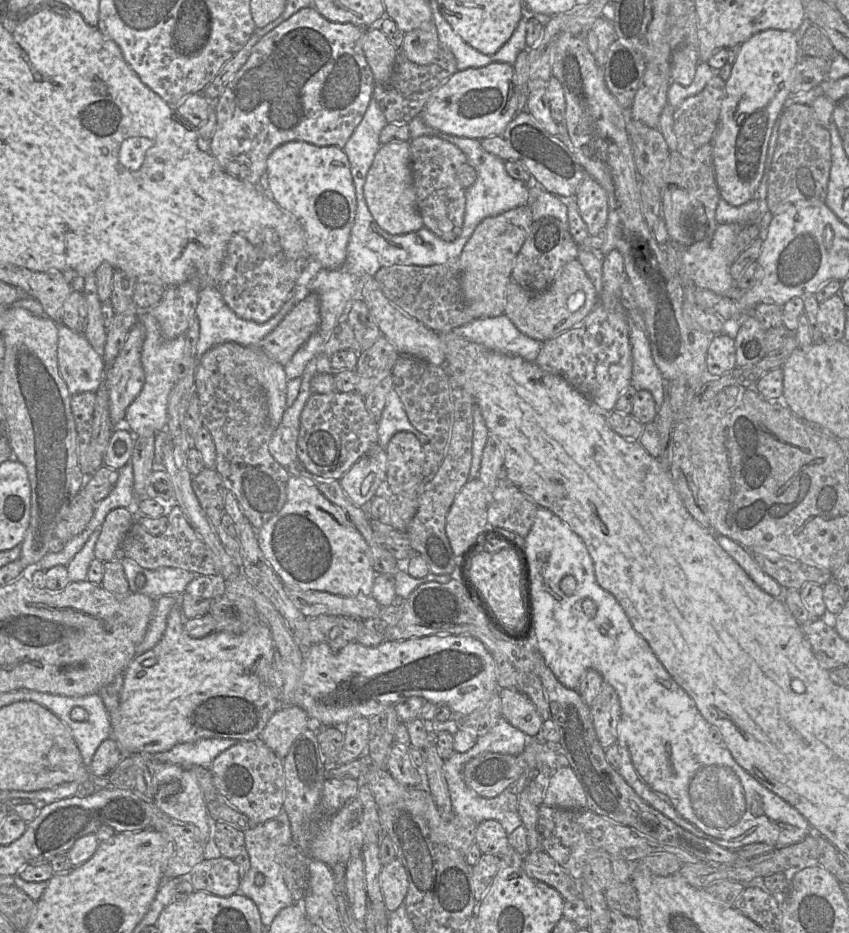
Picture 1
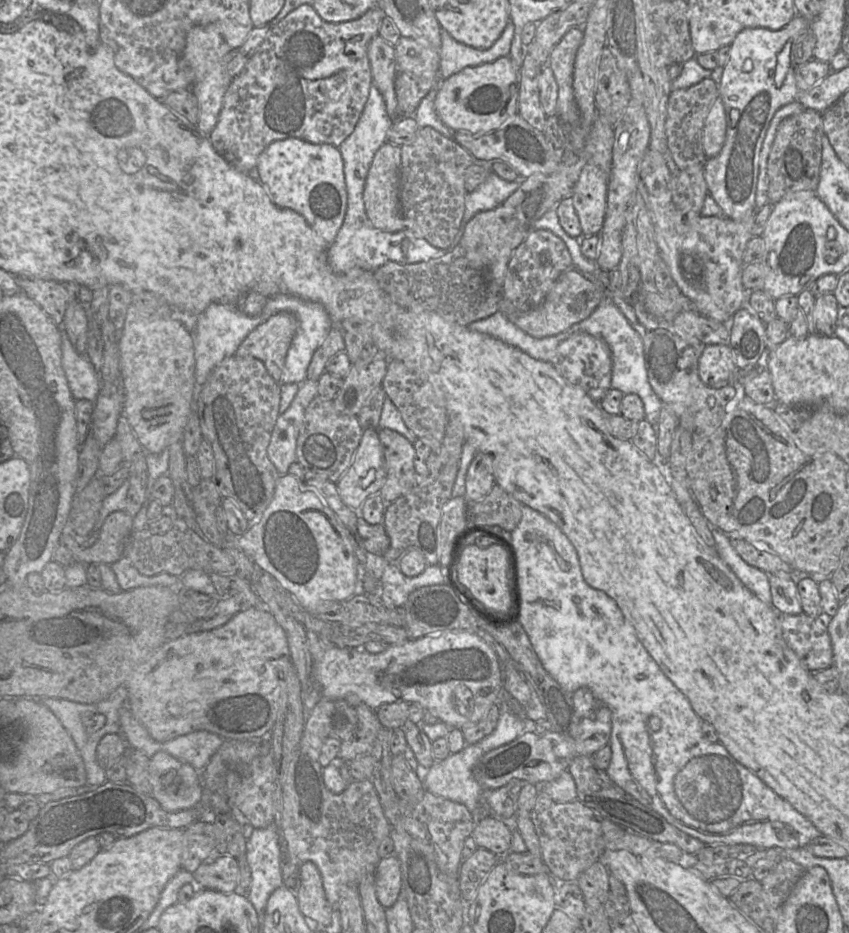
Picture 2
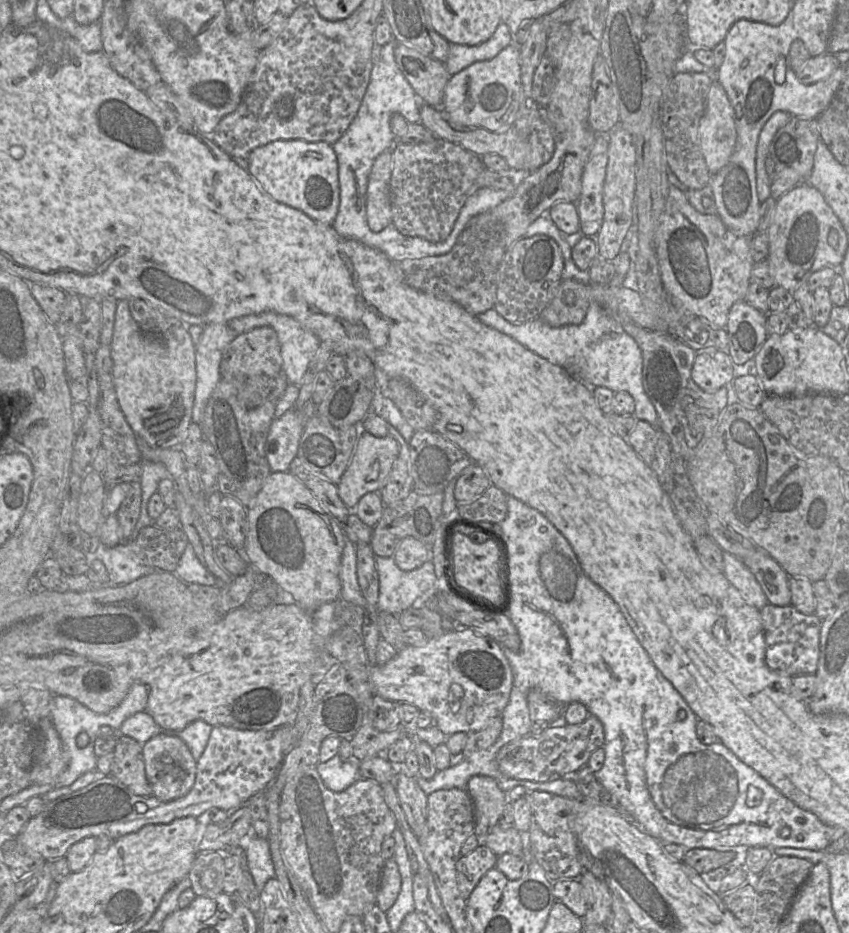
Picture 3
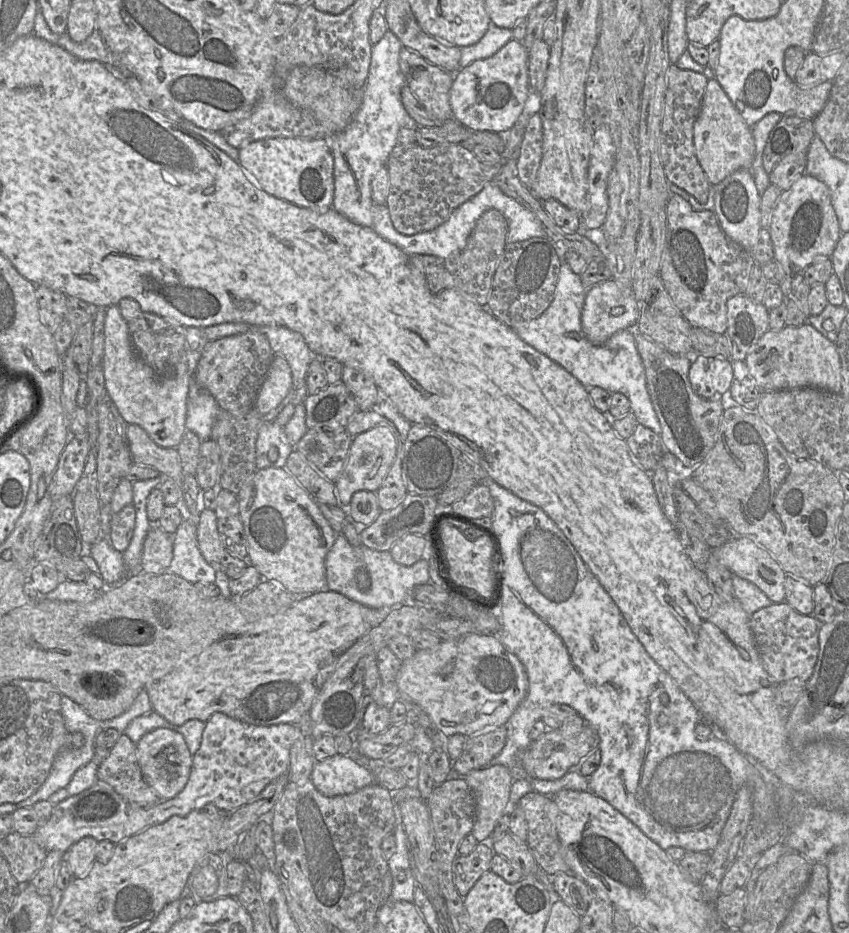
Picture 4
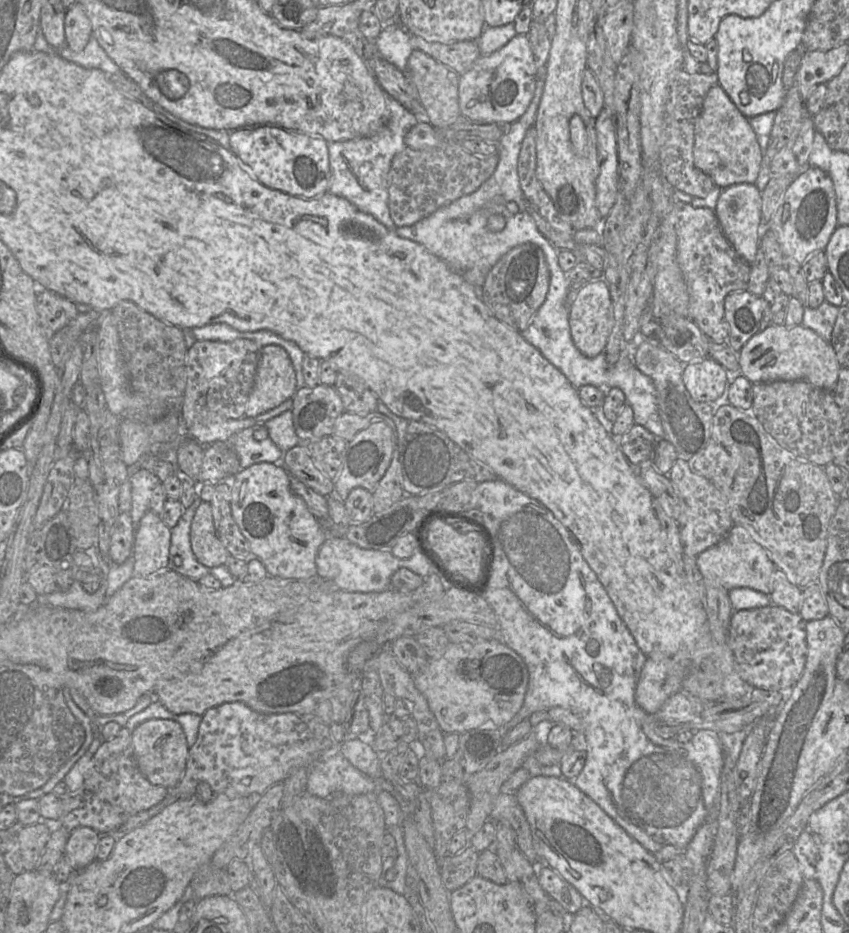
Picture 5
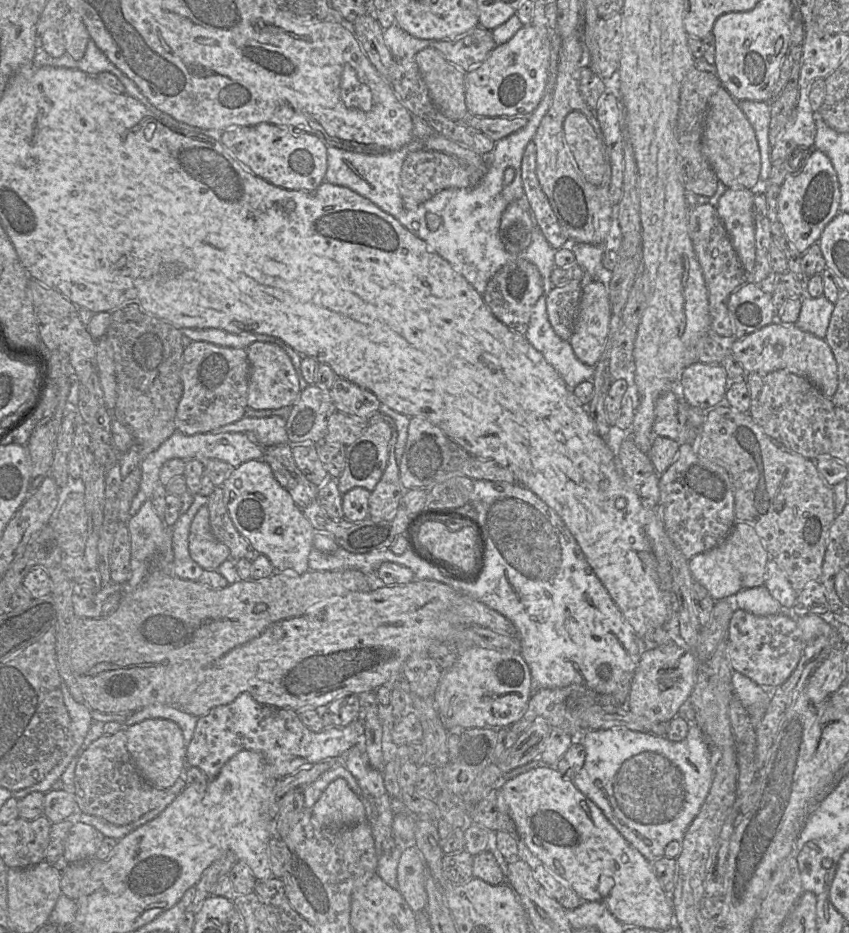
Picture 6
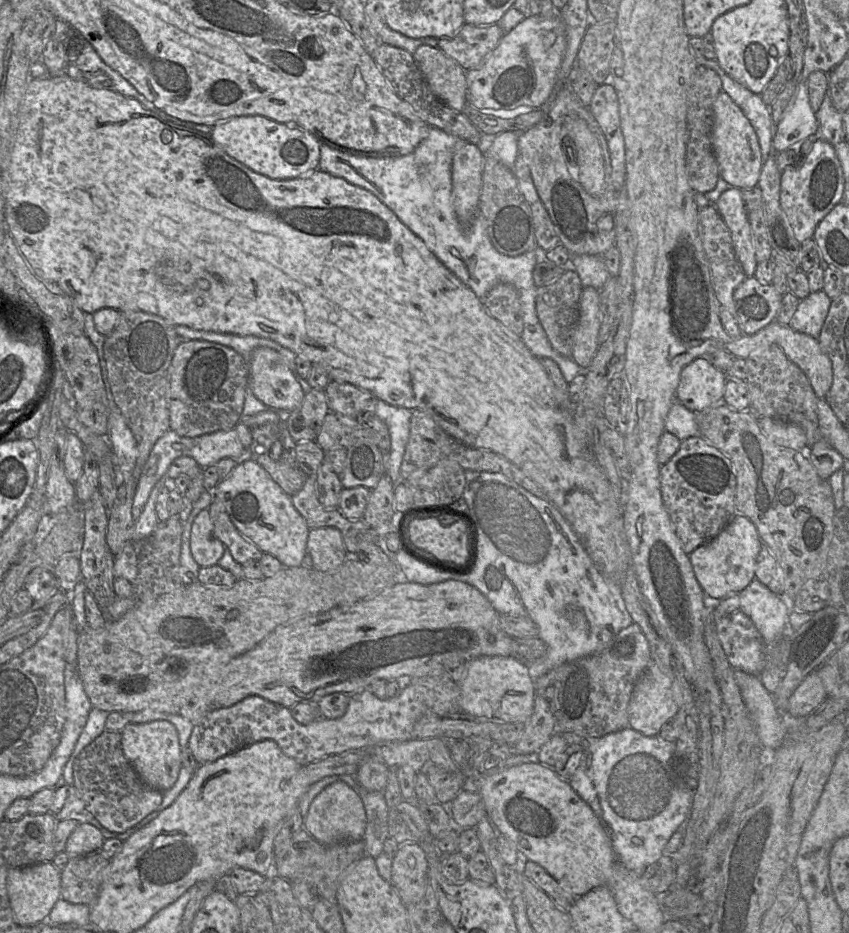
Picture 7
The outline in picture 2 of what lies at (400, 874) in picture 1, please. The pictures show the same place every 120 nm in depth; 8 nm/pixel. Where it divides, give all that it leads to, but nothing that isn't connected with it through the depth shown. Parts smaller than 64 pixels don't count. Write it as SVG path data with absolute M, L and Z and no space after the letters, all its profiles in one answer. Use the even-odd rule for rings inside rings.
M395 855L383 858L376 868L376 894L384 908L392 907L402 888L400 861Z

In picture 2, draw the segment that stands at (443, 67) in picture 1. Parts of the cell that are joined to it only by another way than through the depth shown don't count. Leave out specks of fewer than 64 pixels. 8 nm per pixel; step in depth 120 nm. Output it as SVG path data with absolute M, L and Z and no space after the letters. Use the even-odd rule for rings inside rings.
M398 70L394 89L399 117L413 116L421 100L432 88L438 87L439 83L439 77L436 80L416 80Z

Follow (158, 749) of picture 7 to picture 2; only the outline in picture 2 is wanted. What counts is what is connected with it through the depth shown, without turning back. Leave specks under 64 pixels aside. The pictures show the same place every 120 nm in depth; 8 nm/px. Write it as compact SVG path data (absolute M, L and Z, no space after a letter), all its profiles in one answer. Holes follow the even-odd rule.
M164 751L149 761L151 796L169 812L198 806L202 796L202 776L191 765Z

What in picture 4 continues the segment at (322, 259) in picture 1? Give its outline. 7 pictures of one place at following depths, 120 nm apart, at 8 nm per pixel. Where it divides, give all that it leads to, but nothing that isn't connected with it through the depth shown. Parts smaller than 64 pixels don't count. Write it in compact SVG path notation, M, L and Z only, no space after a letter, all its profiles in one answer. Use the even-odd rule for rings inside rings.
M272 137L239 148L238 163L266 193L312 210L332 208L334 196L333 155L330 138Z

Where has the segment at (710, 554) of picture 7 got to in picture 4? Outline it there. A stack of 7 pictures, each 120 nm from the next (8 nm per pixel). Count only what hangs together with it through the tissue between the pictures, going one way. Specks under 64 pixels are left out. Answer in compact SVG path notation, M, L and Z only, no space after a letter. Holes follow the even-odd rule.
M731 537L711 554L733 575L755 584L772 603L785 601L786 573L762 546L746 537Z

